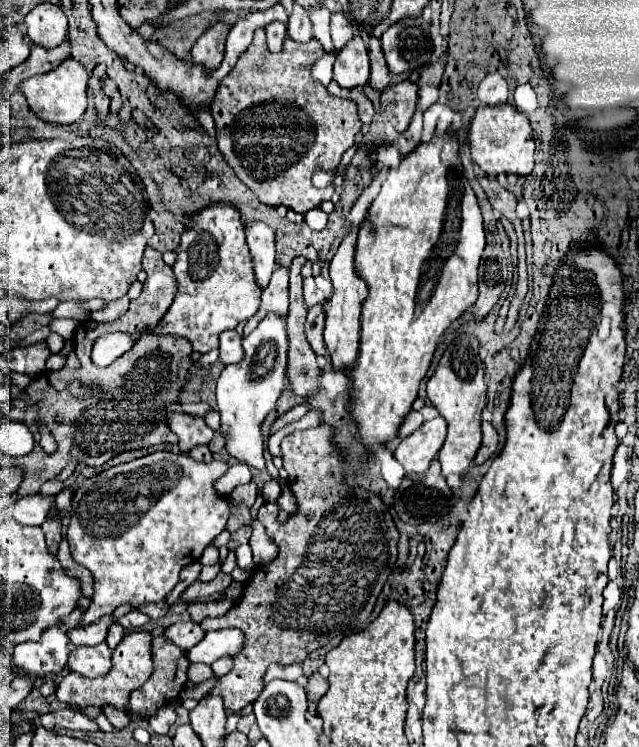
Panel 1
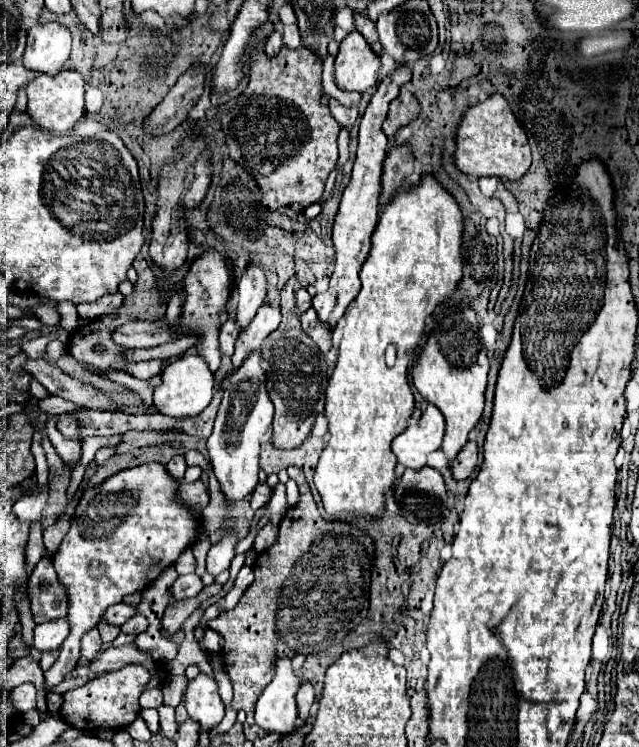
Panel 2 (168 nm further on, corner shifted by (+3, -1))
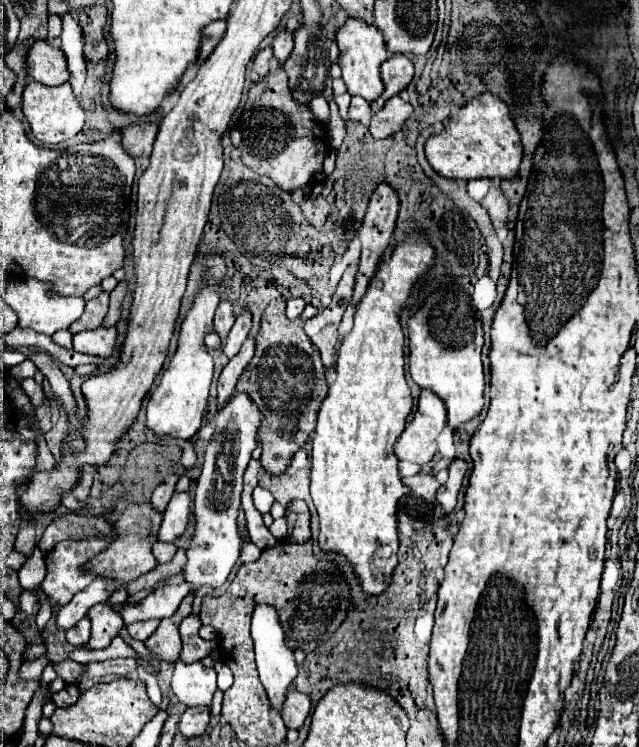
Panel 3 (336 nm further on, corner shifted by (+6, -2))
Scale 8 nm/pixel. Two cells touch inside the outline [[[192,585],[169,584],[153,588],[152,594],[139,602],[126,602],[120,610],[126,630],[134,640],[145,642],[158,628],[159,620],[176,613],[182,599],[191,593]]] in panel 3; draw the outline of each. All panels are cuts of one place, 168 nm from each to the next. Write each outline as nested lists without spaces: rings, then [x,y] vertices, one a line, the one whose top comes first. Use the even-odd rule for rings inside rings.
[[[183,582],[180,585],[171,586],[169,584],[153,588],[152,594],[139,602],[126,602],[120,610],[120,617],[123,618],[124,625],[134,622],[168,618],[176,613],[182,599],[191,593],[192,585]]]
[[[157,619],[144,620],[126,625],[126,630],[134,640],[145,642],[156,631],[159,621]]]

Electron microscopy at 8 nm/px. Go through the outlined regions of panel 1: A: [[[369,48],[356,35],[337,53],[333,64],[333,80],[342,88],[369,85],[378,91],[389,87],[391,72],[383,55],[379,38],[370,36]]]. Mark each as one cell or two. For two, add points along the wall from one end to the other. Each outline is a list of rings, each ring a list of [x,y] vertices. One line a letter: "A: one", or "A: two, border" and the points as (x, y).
A: two, border (368, 48), (369, 65), (369, 82)

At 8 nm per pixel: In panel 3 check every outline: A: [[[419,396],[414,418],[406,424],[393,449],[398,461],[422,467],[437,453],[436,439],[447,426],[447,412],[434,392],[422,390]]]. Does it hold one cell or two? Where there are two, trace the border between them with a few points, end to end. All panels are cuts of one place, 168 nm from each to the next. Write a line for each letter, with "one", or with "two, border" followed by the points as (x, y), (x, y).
A: one

